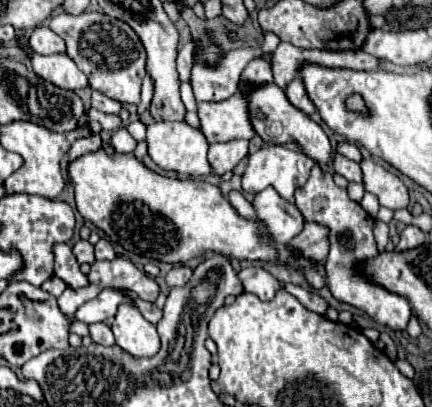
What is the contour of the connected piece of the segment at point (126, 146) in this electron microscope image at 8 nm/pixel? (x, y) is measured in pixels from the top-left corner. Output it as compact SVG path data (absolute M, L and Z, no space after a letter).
M124 126L118 128L118 130L110 136L108 144L110 144L116 152L134 152L134 148L136 148L136 140L130 136L130 132L128 132Z

